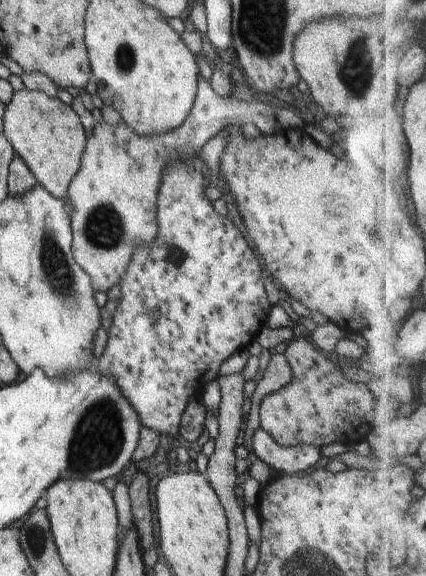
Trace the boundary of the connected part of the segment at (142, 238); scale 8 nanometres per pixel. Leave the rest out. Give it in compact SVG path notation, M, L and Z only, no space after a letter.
M195 54L195 63L196 63L196 65L197 65L197 68L198 68L198 71L199 71L199 81L197 81L197 88L198 88L198 91L197 91L197 95L196 95L196 97L195 97L195 99L194 99L194 103L193 103L193 105L192 105L192 108L191 108L191 111L189 111L189 115L187 115L187 117L186 117L186 118L185 118L185 121L183 121L183 123L182 123L182 124L181 124L181 125L180 125L180 126L179 126L179 127L178 127L178 128L177 128L177 129L174 129L174 130L173 130L173 131L168 131L168 132L161 132L161 135L151 135L151 137L141 137L141 135L137 135L137 133L135 133L135 131L133 131L133 129L129 129L129 127L127 127L127 126L126 126L126 125L125 125L125 124L121 124L121 125L109 125L109 124L108 124L108 123L105 123L105 122L101 122L101 123L96 123L96 122L95 122L95 125L94 125L94 127L93 127L93 131L92 131L92 134L91 134L91 135L87 135L87 136L86 136L86 139L85 139L85 149L83 149L83 155L81 155L81 167L79 167L79 171L77 171L77 173L75 173L75 177L74 177L74 178L73 178L73 179L72 179L72 181L71 181L71 183L70 183L70 184L69 184L69 187L68 187L68 195L67 195L67 199L65 199L65 203L67 203L67 207L71 207L71 233L72 233L72 254L73 254L73 257L74 257L74 259L75 259L75 261L76 261L76 262L77 262L77 265L79 265L79 267L81 267L81 269L83 269L83 271L85 271L85 273L87 273L87 275L89 275L89 277L90 277L90 279L91 279L91 283L92 283L92 286L93 286L93 289L94 289L94 291L103 291L103 293L109 293L109 291L111 291L111 289L113 289L113 287L115 287L115 285L118 285L118 286L120 286L120 285L121 285L121 279L123 279L123 275L125 275L125 271L127 271L127 265L129 265L129 261L131 261L131 257L133 257L133 247L135 247L135 245L149 245L149 243L153 243L153 241L155 241L155 237L157 237L157 228L158 228L158 227L159 227L159 225L157 225L157 217L156 217L156 216L155 216L155 208L156 208L156 201L157 201L157 192L158 192L158 191L159 191L159 185L161 185L161 175L163 175L163 169L165 169L165 167L167 167L167 165L171 165L171 163L175 163L175 161L187 161L187 159L191 159L191 157L195 157L195 155L197 155L197 152L199 152L199 151L200 151L200 150L201 150L201 147L203 147L203 145L205 145L205 143L207 143L207 141L209 141L209 140L210 140L210 139L213 139L213 138L215 138L215 137L216 137L216 135L217 135L217 134L219 134L219 131L221 131L221 129L223 129L223 127L227 127L227 125L241 125L241 126L243 126L243 125L244 125L244 124L245 124L245 123L253 123L253 125L256 125L256 126L257 126L257 128L258 128L258 129L259 129L259 131L261 131L261 134L263 134L263 135L264 135L264 136L274 136L274 134L275 134L275 133L277 133L277 131L276 131L276 127L277 127L277 120L276 120L276 118L275 118L275 109L274 109L274 106L273 106L273 105L271 105L271 104L270 104L270 103L269 103L269 102L265 102L265 101L259 101L259 99L257 99L257 101L251 101L251 103L245 103L245 101L239 101L239 99L235 99L235 97L226 97L226 98L222 98L222 97L219 97L219 95L217 95L217 93L215 93L215 91L213 91L213 89L211 89L211 86L210 86L210 85L209 85L209 82L208 82L208 81L206 81L206 80L205 80L205 78L204 78L204 77L203 77L203 75L202 75L202 74L201 74L201 71L200 71L200 69L199 69L199 64L198 64L198 63L199 63L199 57L197 57L197 56L198 56L198 55L197 55L197 54Z

